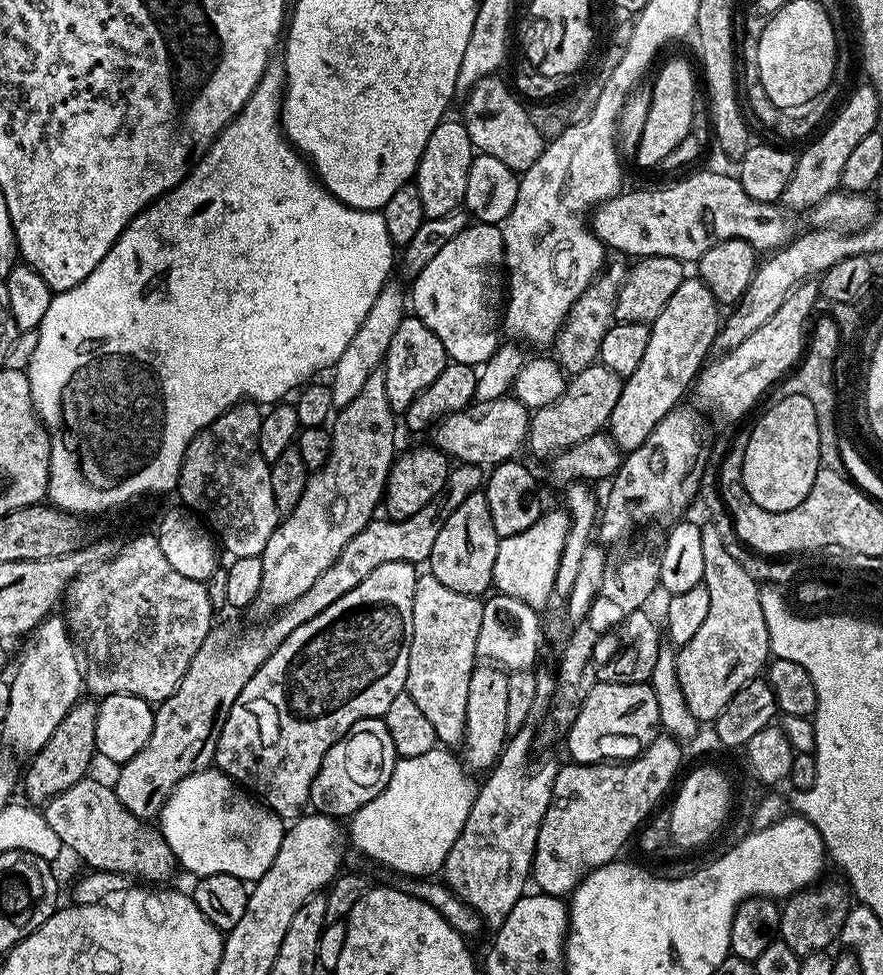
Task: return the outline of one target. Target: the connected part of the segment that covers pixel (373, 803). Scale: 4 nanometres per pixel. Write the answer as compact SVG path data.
M443 746L426 750L426 754L418 754L418 758L397 759L394 774L390 774L390 782L386 782L382 794L366 802L366 806L359 808L350 817L351 847L353 844L362 855L396 872L405 872L403 875L408 878L428 878L439 873L454 842L458 842L458 834L462 834L472 803L476 800L477 781L472 781L467 774L461 757Z

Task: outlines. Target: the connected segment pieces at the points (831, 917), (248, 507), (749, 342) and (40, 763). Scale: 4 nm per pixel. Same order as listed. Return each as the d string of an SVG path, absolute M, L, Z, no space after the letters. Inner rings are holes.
M841 881L820 882L811 888L787 897L778 914L777 931L779 939L794 950L796 956L805 957L810 953L827 951L830 944L839 939L846 914L852 907L852 896L848 886Z
M241 401L223 412L211 428L204 428L191 440L177 480L176 492L180 494L180 502L188 510L196 513L211 531L220 532L221 547L223 551L225 548L230 554L229 557L233 559L260 556L282 519L272 493L271 463L263 458L258 446L262 416L261 407L253 401Z
M815 279L804 280L790 290L782 306L754 334L716 358L720 360L712 358L705 363L694 381L695 403L705 413L712 412L713 421L738 423L763 396L765 399L769 389L785 379L800 363L806 347L808 315L816 312L816 302L820 298L820 285Z
M92 698L77 700L75 706L66 714L66 718L58 722L54 734L46 738L46 746L42 746L42 750L35 752L27 761L28 769L24 768L22 772L22 790L24 786L23 799L29 805L43 806L50 798L62 794L62 790L70 790L74 782L83 780L89 775L88 767L92 764L92 756L97 755L94 738L94 726L98 718L96 706L97 701Z

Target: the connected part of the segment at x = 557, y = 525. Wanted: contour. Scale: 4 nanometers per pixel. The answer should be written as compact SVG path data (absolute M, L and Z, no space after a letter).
M545 511L543 516L530 526L530 530L522 530L522 534L505 536L498 546L498 558L494 558L494 574L492 588L501 596L518 598L526 602L526 606L537 610L549 607L554 590L554 580L558 578L558 562L562 562L562 548L566 542L566 534L570 530L570 518L567 511Z

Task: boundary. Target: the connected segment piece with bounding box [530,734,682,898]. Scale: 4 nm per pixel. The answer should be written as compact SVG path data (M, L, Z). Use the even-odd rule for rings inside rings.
M667 734L657 735L656 739L652 741L645 752L641 752L639 756L634 757L632 760L623 762L601 762L598 764L577 764L575 762L567 762L568 764L561 763L556 769L556 777L554 778L554 790L552 791L552 801L546 810L546 818L542 818L542 826L538 830L538 842L534 850L534 858L532 859L532 870L530 873L531 883L544 892L547 896L559 896L561 898L567 897L572 889L588 875L594 868L600 868L603 864L611 864L617 859L616 856L624 848L624 843L628 839L633 839L634 833L657 811L659 800L669 792L673 787L674 781L677 779L676 771L680 768L680 748L682 748L681 741L673 739Z

